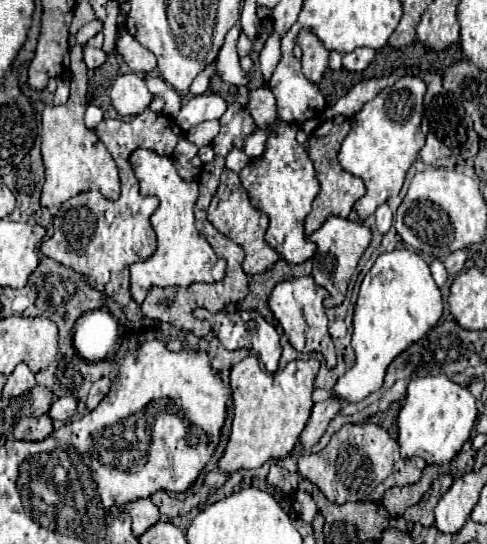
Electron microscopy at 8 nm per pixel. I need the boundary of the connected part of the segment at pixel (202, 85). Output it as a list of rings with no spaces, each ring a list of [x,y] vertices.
[[[209,64],[207,70],[203,70],[203,72],[193,80],[193,84],[191,84],[191,92],[193,92],[193,94],[205,94],[205,92],[209,90],[209,80],[211,80],[209,70],[211,70],[211,68],[213,68],[213,64]]]

